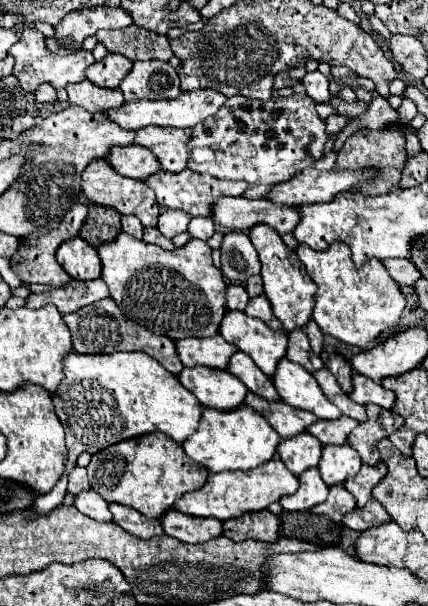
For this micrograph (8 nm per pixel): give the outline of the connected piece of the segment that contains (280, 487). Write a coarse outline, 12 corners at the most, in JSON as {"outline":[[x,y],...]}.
{"outline":[[280,458],[210,474],[174,504],[190,516],[236,518],[298,490]]}

